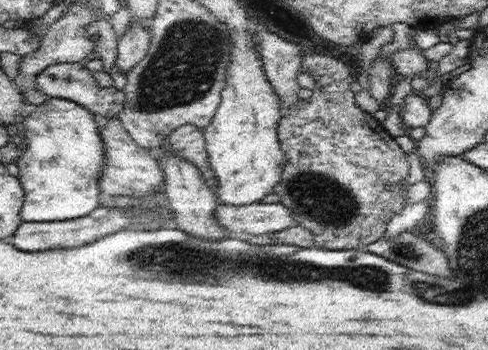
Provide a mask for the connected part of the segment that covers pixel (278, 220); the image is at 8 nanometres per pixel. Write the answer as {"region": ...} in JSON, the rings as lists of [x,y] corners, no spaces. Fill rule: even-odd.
{"region":[[[280,202],[251,203],[235,206],[218,204],[215,218],[227,231],[227,235],[266,235],[296,226],[297,221],[291,211]]]}

